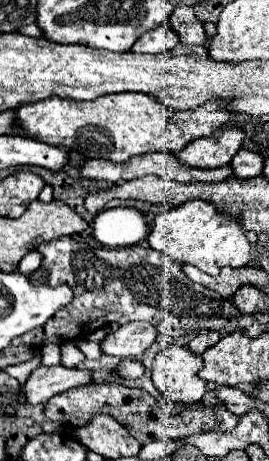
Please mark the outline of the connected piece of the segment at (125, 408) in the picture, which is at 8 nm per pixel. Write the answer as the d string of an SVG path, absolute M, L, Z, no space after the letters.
M89 382L87 386L77 386L71 388L63 394L57 394L55 398L51 398L45 404L45 416L53 422L59 424L71 424L71 426L85 426L91 418L99 416L99 414L109 414L113 416L119 424L123 424L131 436L135 436L135 440L139 444L147 444L151 440L157 438L171 438L171 440L183 440L191 434L199 434L199 432L211 432L211 430L219 430L219 420L217 420L217 412L213 408L209 408L207 412L203 410L203 414L195 414L195 418L183 418L183 410L165 404L161 406L149 392L139 390L139 388L127 388L123 384L117 382Z

